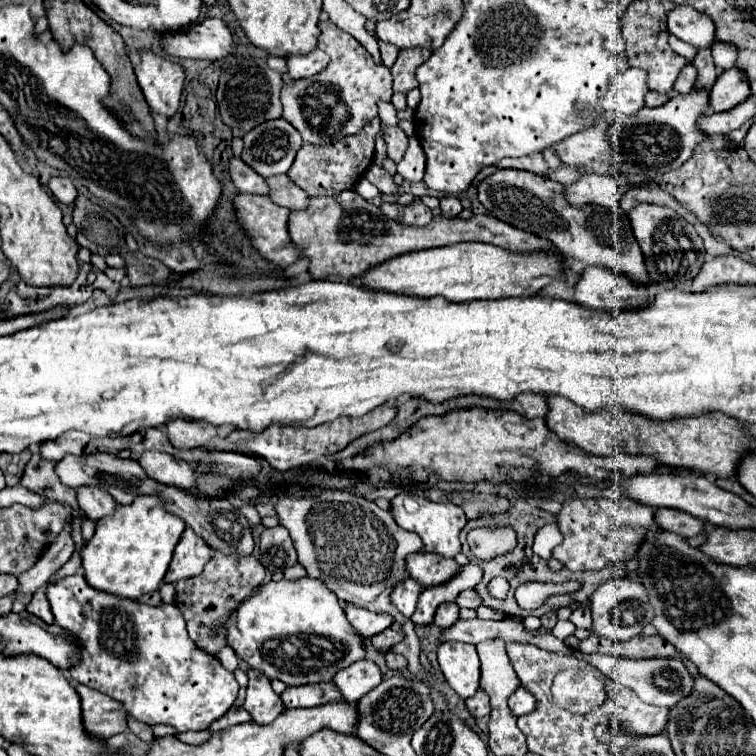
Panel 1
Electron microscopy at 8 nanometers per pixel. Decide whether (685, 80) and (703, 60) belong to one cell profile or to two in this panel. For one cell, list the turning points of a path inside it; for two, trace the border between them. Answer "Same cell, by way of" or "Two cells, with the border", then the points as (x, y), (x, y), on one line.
Two cells, with the border (691, 62), (694, 65), (694, 68), (696, 68), (697, 70), (697, 76), (693, 85), (693, 91)

